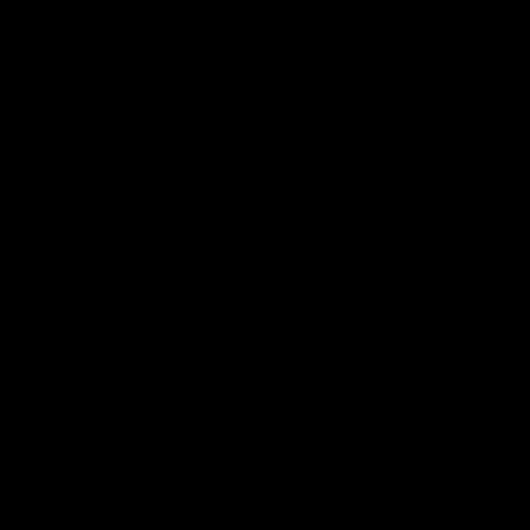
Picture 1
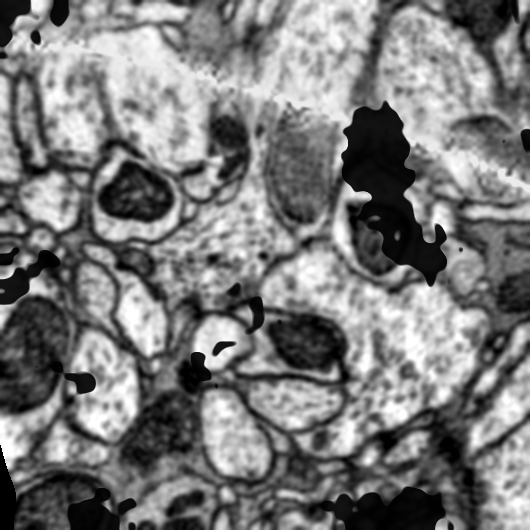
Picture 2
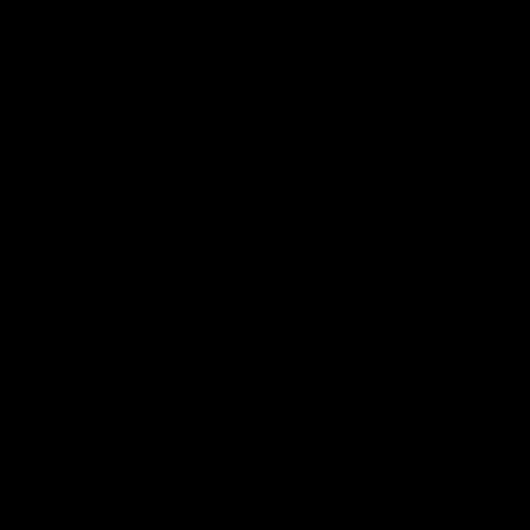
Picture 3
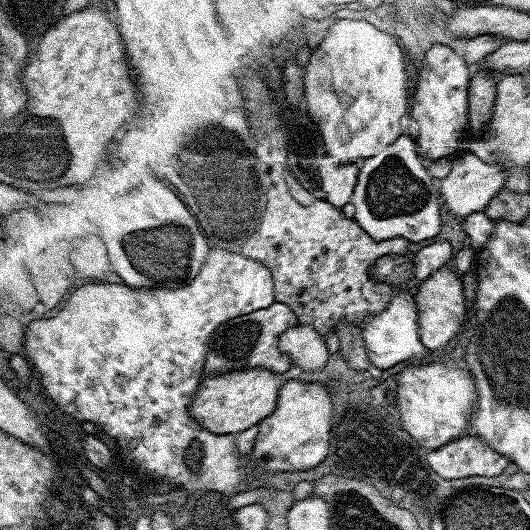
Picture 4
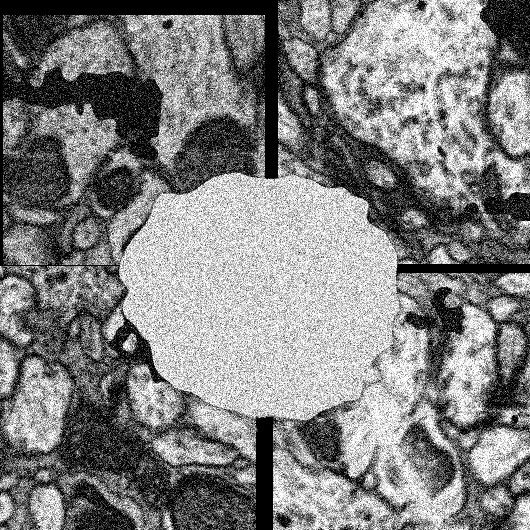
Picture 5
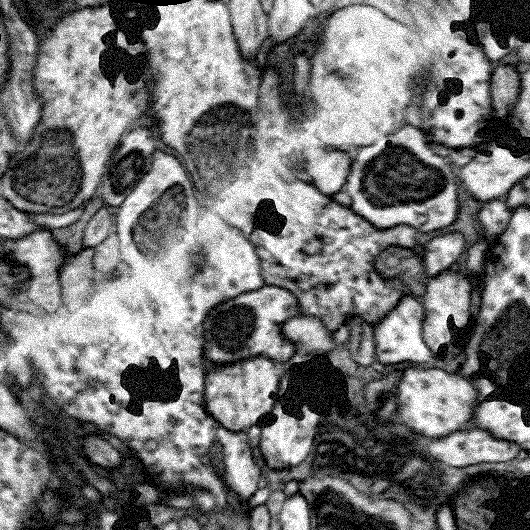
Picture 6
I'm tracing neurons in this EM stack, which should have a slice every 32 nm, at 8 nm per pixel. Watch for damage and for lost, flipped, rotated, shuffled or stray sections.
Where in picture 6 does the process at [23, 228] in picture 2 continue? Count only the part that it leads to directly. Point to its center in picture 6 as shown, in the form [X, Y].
[527, 192]

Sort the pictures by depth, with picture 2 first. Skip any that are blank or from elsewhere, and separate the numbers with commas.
2, 4, 6, 5

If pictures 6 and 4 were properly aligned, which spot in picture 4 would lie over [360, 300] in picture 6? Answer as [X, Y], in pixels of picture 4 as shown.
[352, 309]

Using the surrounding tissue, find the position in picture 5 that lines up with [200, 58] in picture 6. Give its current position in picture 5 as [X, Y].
[190, 67]

